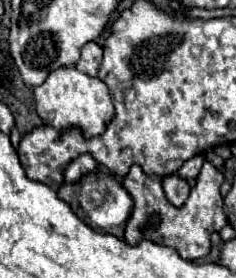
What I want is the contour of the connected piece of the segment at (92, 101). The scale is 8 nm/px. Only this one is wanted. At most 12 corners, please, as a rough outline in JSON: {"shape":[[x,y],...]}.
{"shape":[[75,66],[33,88],[35,112],[57,130],[99,136],[113,118],[103,80]]}

